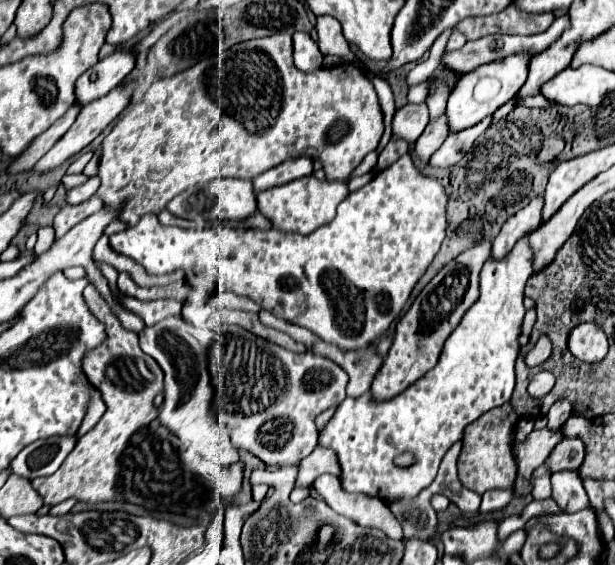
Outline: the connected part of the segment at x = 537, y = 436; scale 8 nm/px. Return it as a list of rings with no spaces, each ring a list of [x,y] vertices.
[[[533,430],[525,442],[513,444],[513,454],[517,460],[517,478],[513,484],[515,496],[527,496],[531,492],[531,472],[545,462],[557,442],[561,442],[559,430]]]

